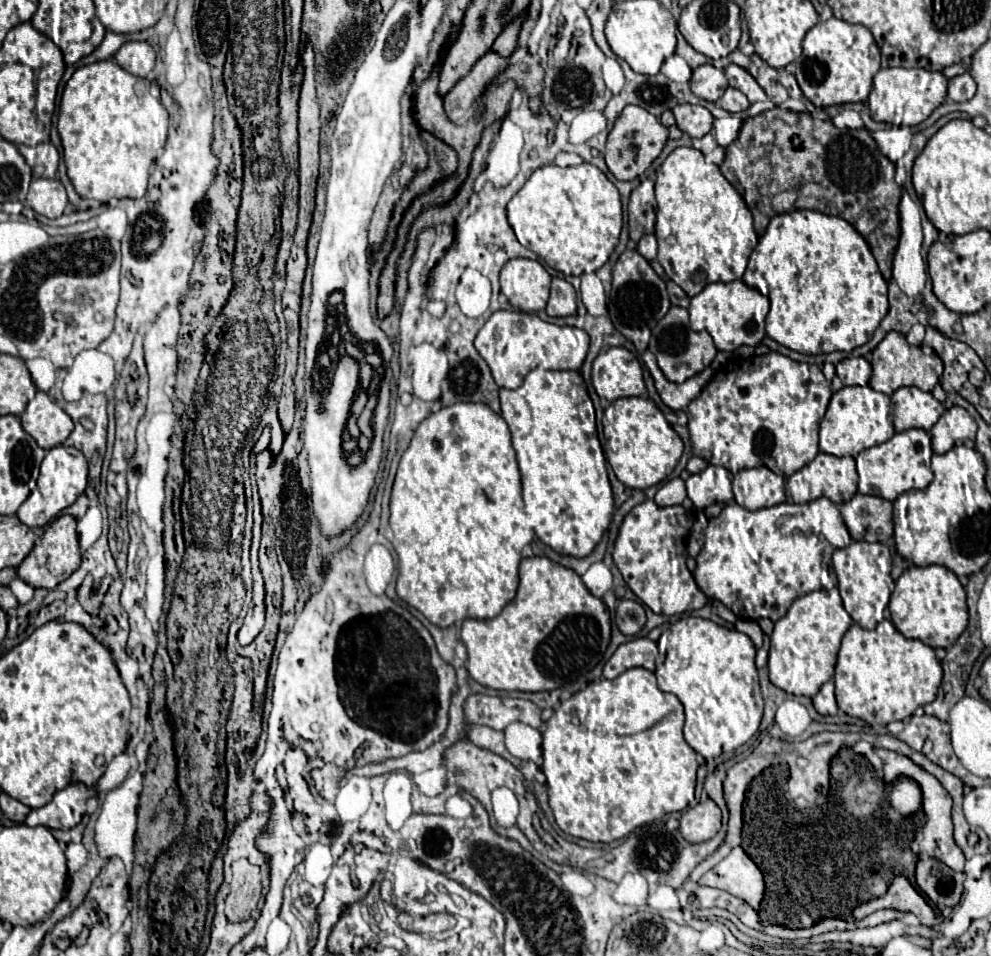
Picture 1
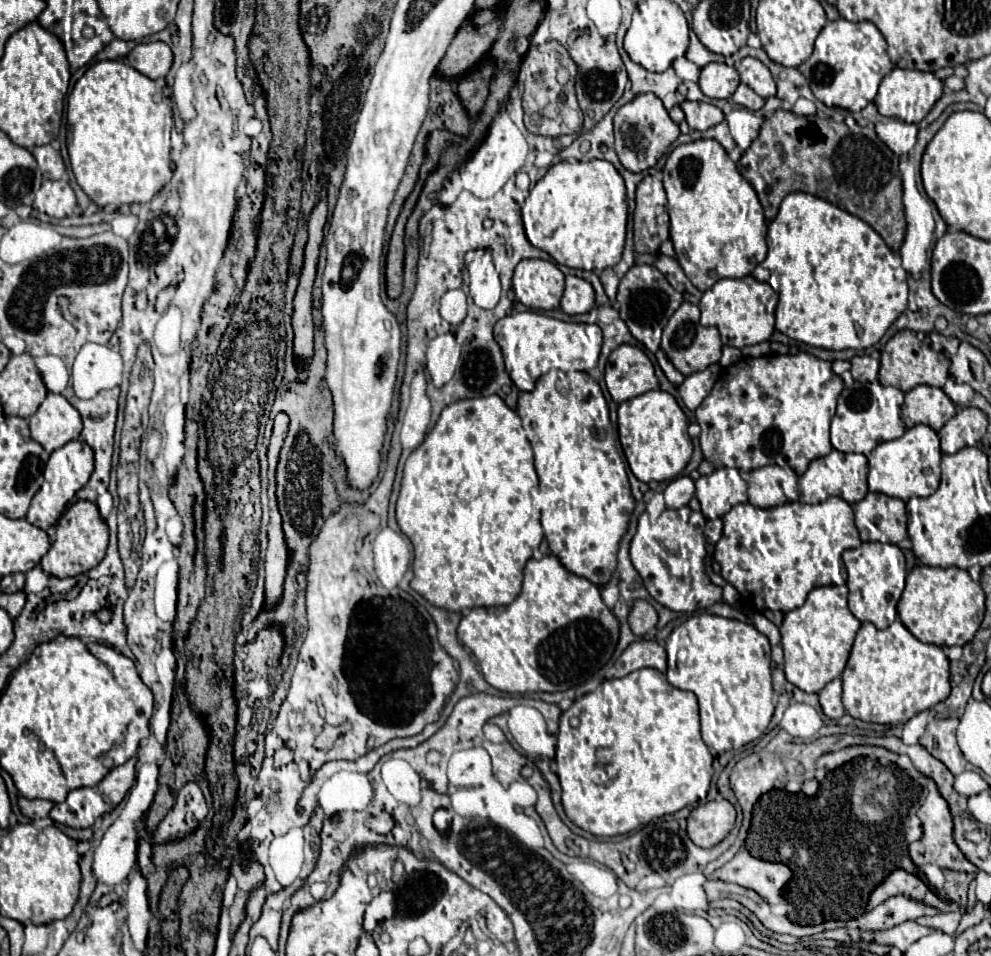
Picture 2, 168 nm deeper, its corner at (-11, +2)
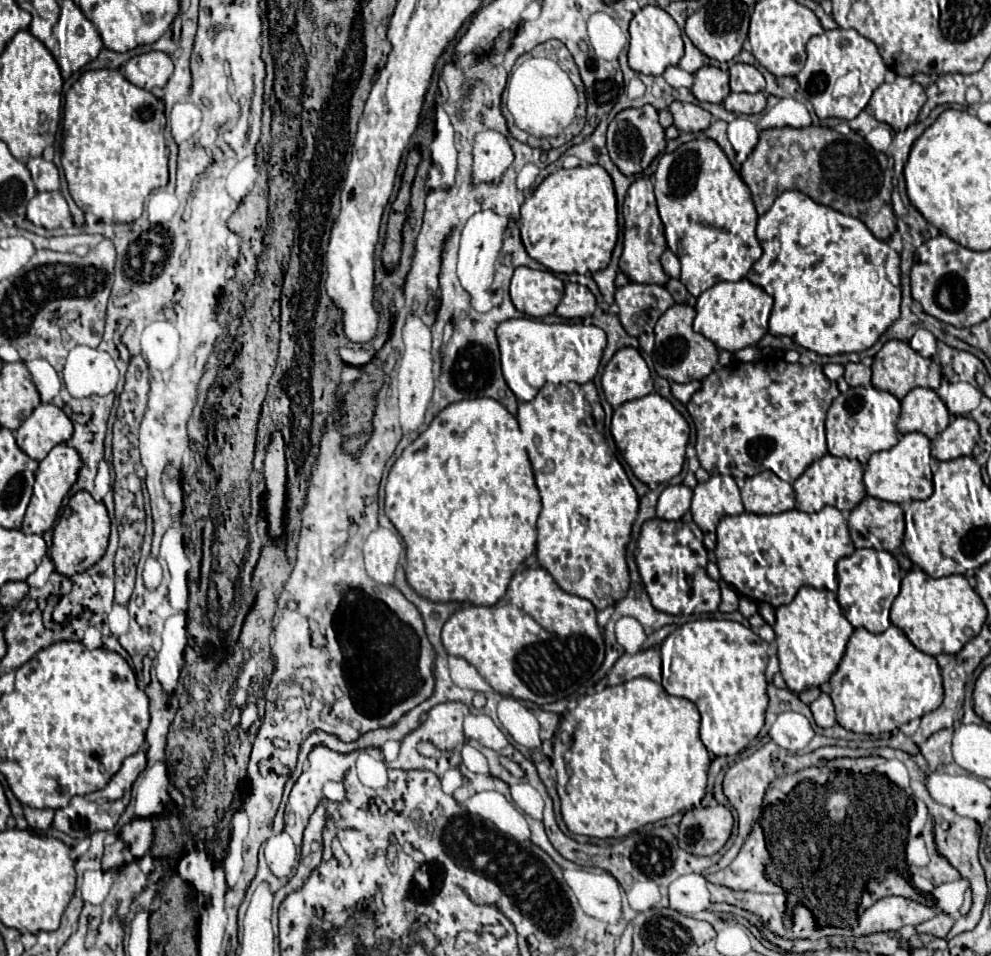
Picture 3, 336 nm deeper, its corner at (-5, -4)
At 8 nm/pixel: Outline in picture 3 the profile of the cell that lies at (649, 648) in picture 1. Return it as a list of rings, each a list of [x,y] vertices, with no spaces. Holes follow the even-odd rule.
[[[648,648],[640,650],[638,654],[622,654],[606,678],[610,686],[616,686],[638,676],[646,676],[654,682],[661,682],[661,674],[660,654],[658,650]]]

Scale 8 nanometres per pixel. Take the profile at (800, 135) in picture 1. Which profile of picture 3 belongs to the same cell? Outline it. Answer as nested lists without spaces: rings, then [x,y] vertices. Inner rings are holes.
[[[784,126],[762,130],[754,152],[742,164],[740,176],[752,190],[752,198],[760,216],[782,192],[800,190],[818,204],[862,220],[880,240],[888,240],[896,230],[896,214],[890,200],[892,170],[888,166],[886,154],[876,152],[856,132],[844,136],[822,126]]]

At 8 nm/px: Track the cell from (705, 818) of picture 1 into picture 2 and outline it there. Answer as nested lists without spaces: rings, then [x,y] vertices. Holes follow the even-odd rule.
[[[718,796],[716,800],[698,806],[688,816],[688,836],[700,848],[712,848],[726,838],[736,820],[734,806]]]

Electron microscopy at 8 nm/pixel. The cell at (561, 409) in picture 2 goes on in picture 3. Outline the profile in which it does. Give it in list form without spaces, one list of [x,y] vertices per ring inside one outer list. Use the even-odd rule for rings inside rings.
[[[593,381],[592,394],[589,387],[584,386],[586,389],[582,392],[582,386],[574,382],[568,386],[544,384],[534,400],[518,404],[516,418],[526,438],[526,452],[530,456],[536,484],[542,496],[536,558],[564,592],[586,598],[594,604],[596,610],[604,610],[606,606],[614,606],[618,600],[622,600],[630,588],[626,546],[630,542],[632,524],[638,516],[638,494],[630,484],[622,464],[618,462],[616,452],[604,438],[605,412]]]

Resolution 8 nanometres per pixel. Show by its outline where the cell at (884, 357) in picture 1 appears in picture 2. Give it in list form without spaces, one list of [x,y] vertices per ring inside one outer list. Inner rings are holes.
[[[900,330],[898,334],[894,334],[888,340],[888,344],[882,350],[882,358],[880,358],[880,382],[886,384],[886,386],[900,388],[902,392],[912,390],[918,384],[928,384],[928,386],[942,388],[944,382],[946,382],[946,378],[948,378],[948,364],[944,364],[944,356],[936,354],[930,346],[926,346],[924,342],[920,342],[916,338],[916,332],[912,332],[912,330]]]

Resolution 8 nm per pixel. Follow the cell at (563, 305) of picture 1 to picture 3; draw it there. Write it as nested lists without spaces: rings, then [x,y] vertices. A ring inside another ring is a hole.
[[[568,284],[556,314],[562,318],[588,318],[596,310],[594,294],[582,284]]]

